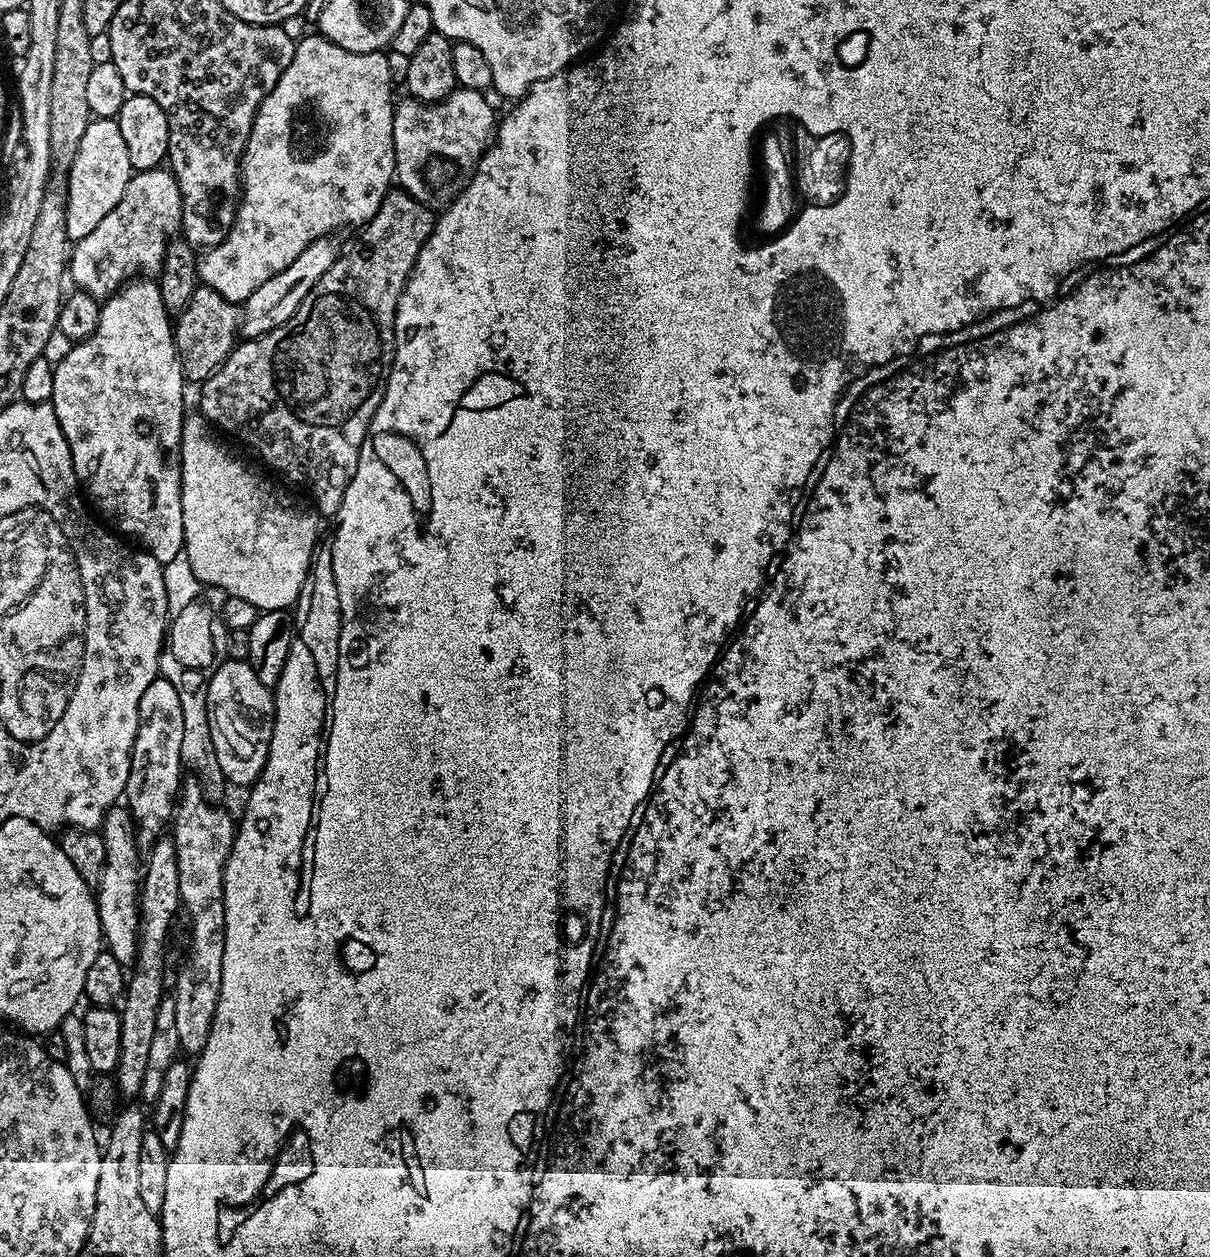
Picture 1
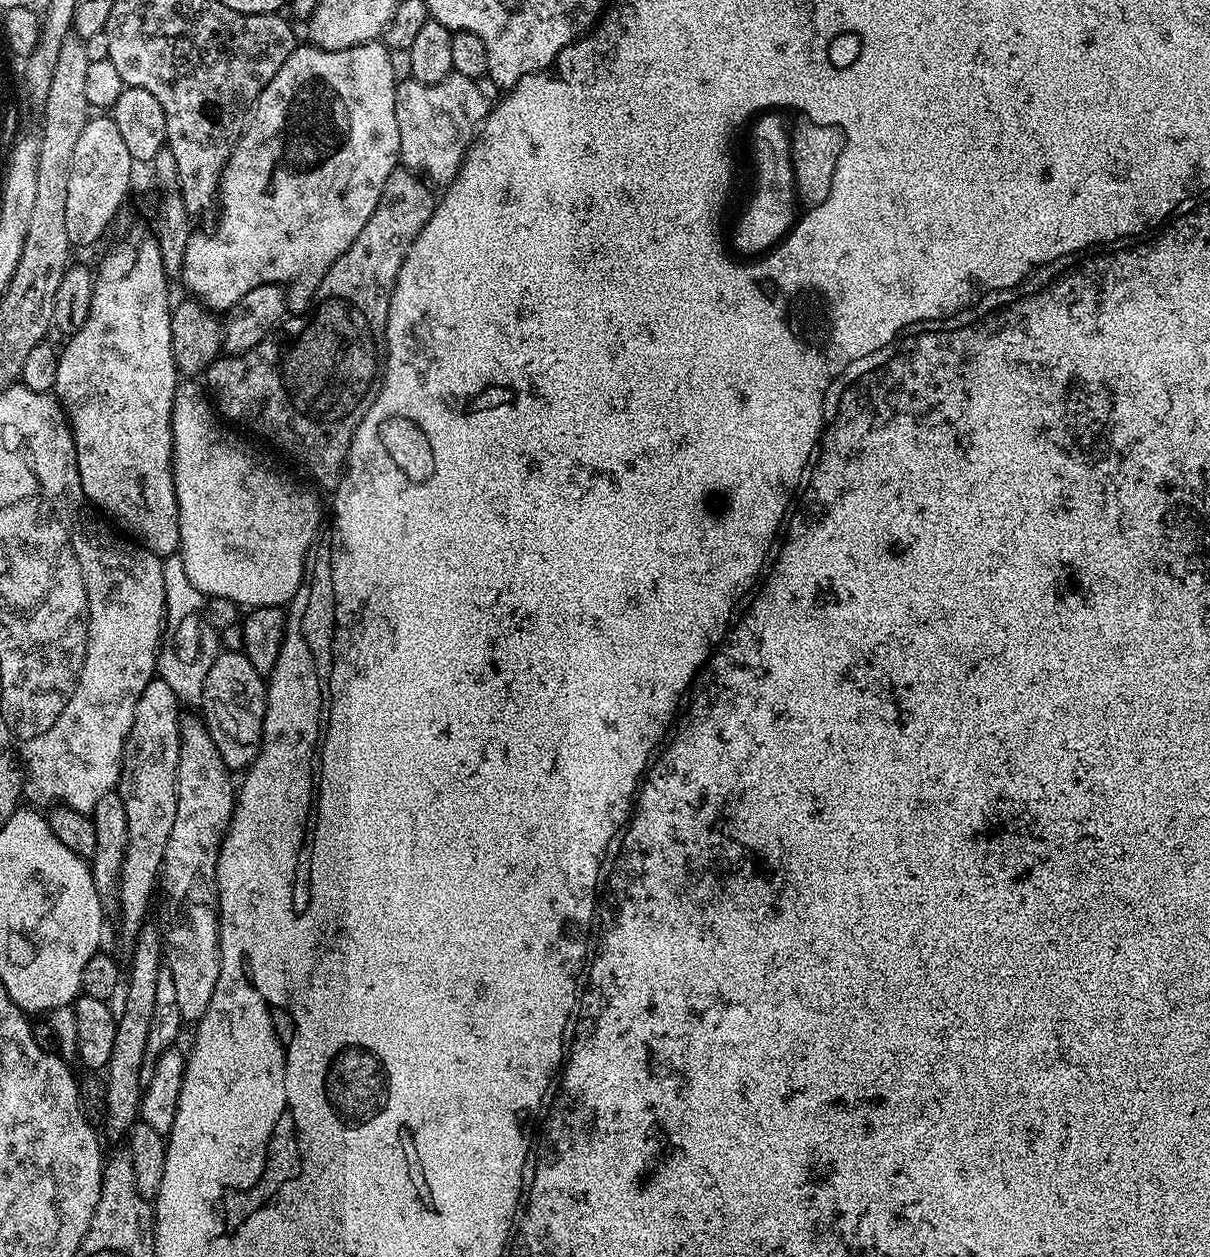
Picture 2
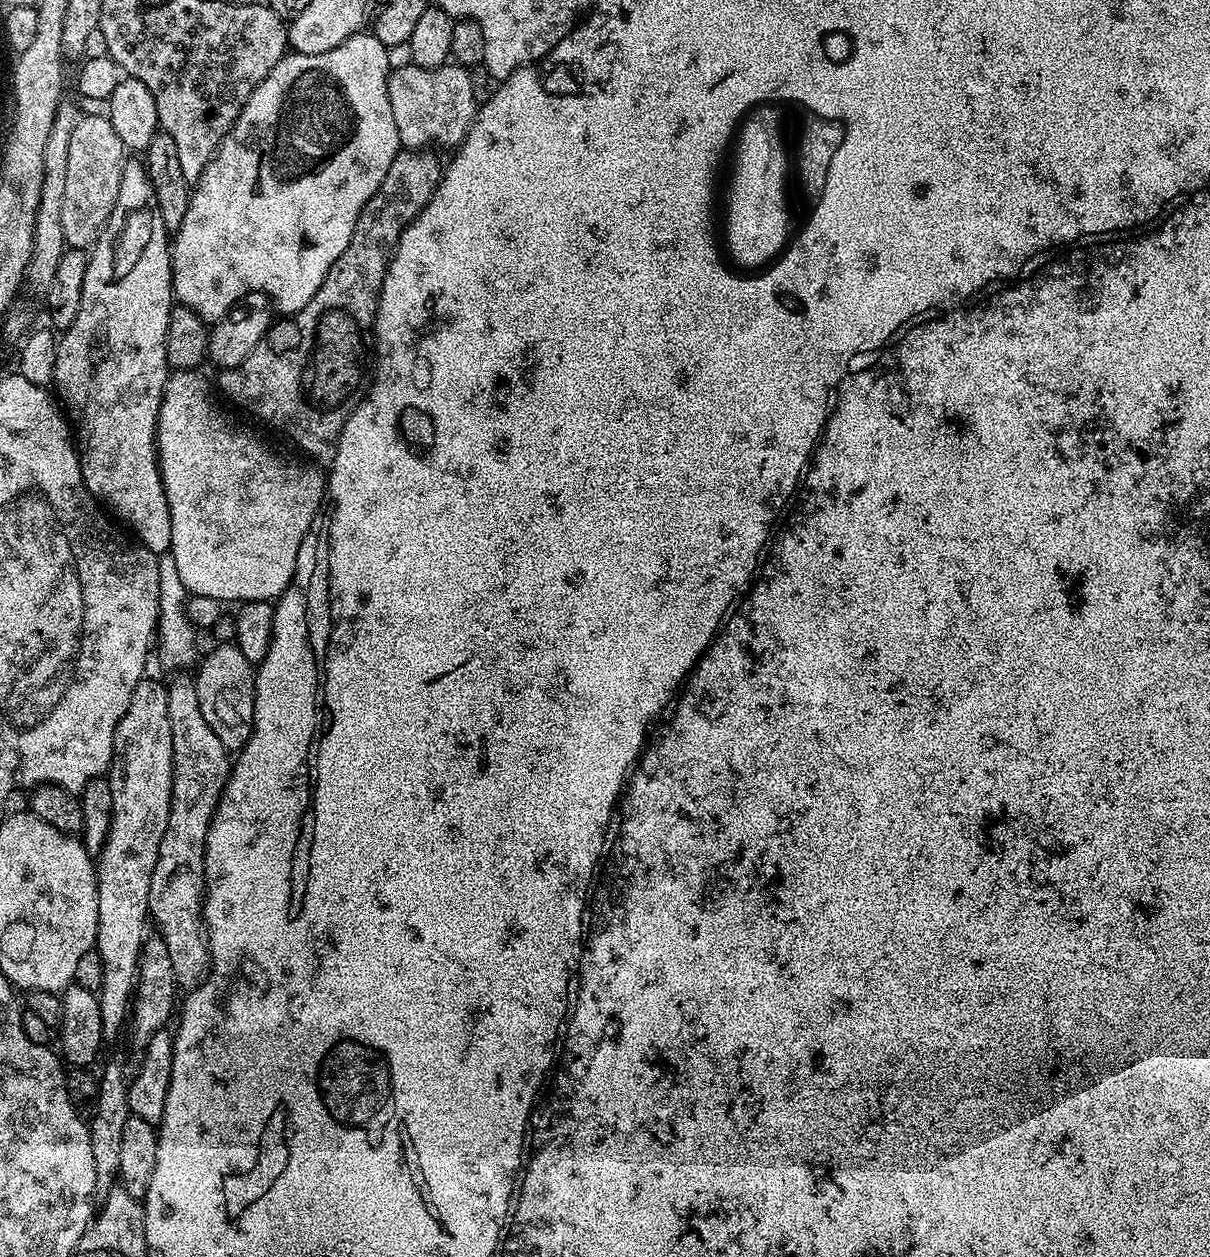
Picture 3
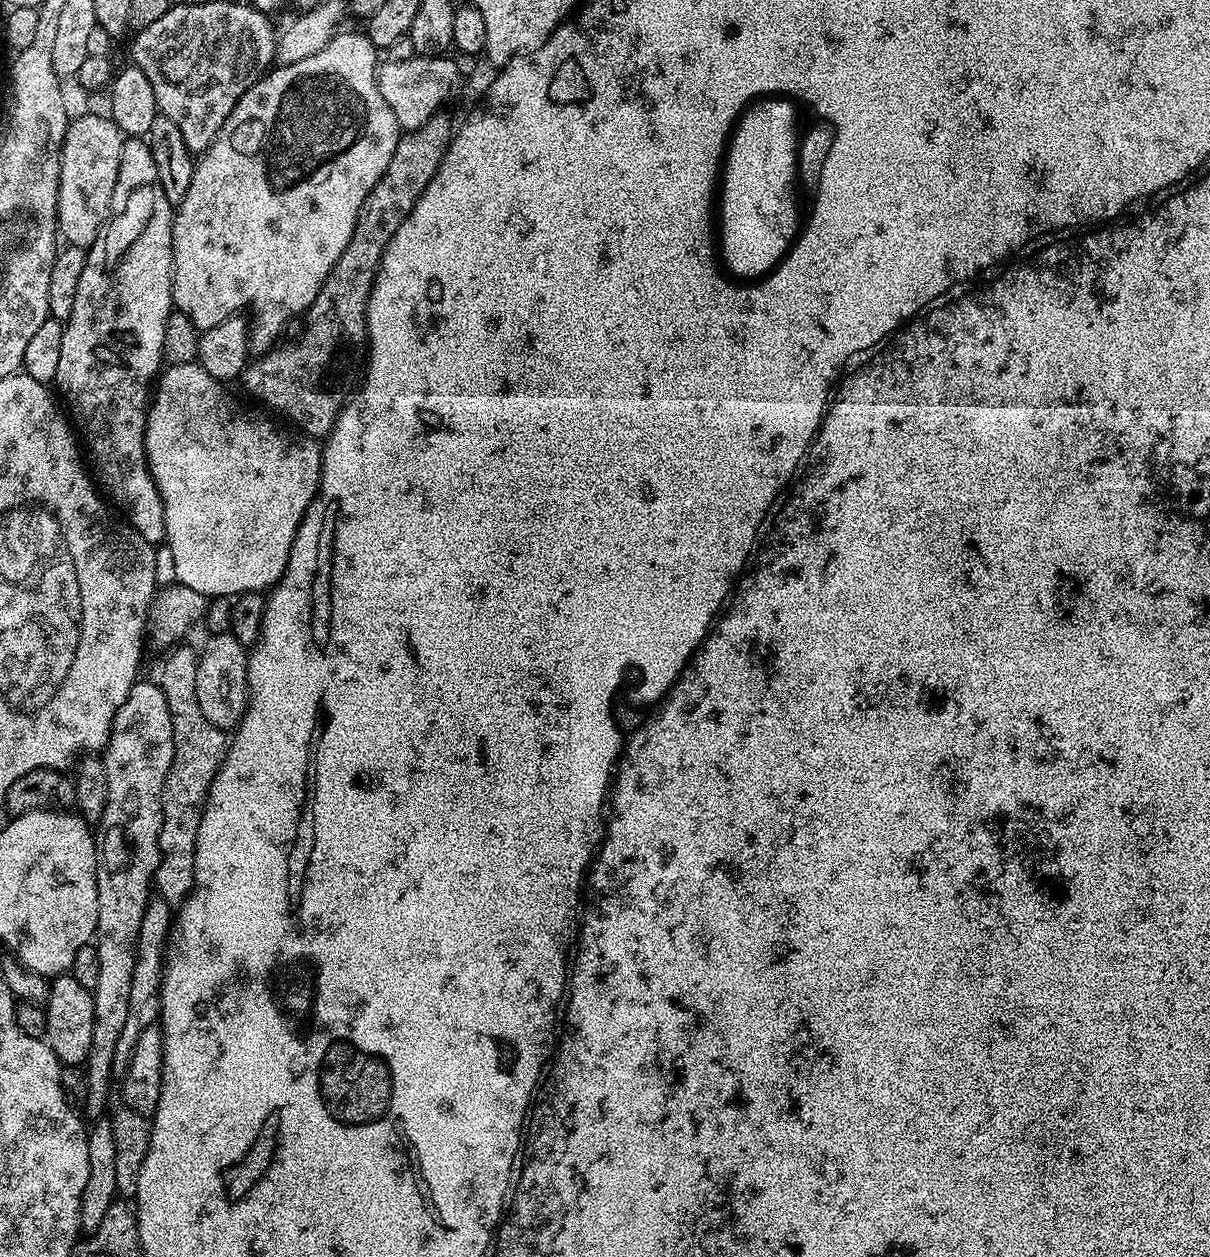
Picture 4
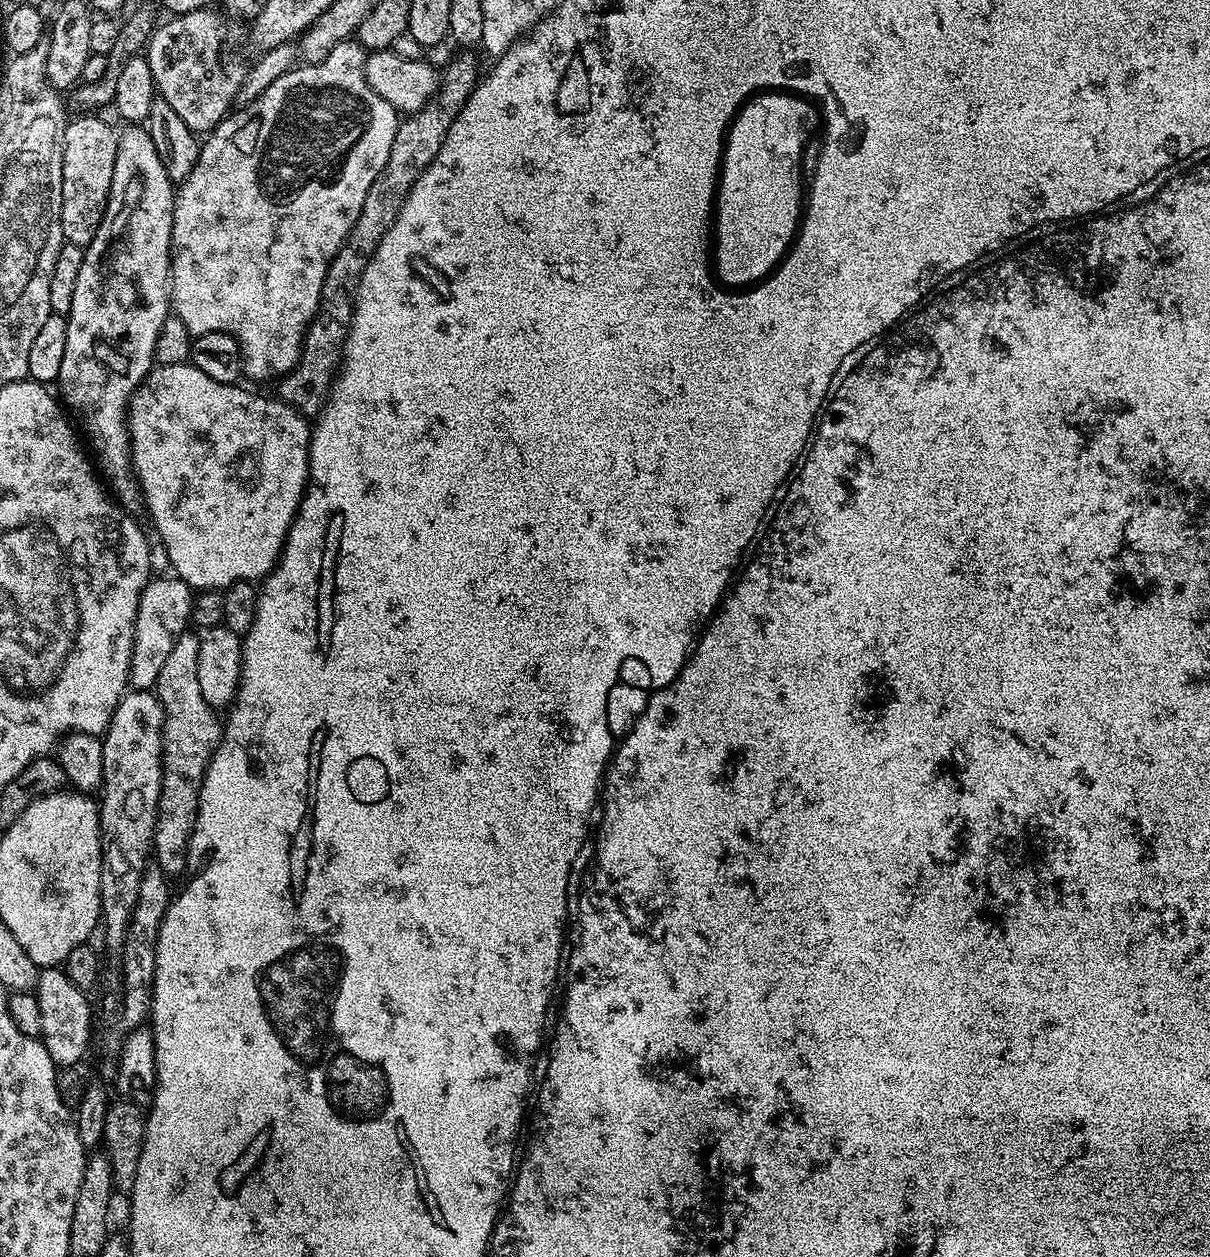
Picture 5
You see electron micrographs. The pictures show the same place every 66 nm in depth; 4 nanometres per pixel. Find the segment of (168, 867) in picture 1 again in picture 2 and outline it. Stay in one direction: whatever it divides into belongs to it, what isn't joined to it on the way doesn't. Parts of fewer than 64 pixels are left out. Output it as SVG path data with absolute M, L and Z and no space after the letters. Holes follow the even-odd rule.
M152 922L145 923L131 943L132 969L126 972L126 987L123 989L124 1005L118 1008L116 1029L114 1030L114 1051L103 1077L106 1088L106 1110L102 1132L112 1140L123 1141L128 1131L138 1123L144 1059L150 1055L148 1039L150 1026L156 1013L156 983L162 967L164 942L160 938L159 927ZM128 988L128 989L127 989ZM105 1132L105 1133L104 1133Z

